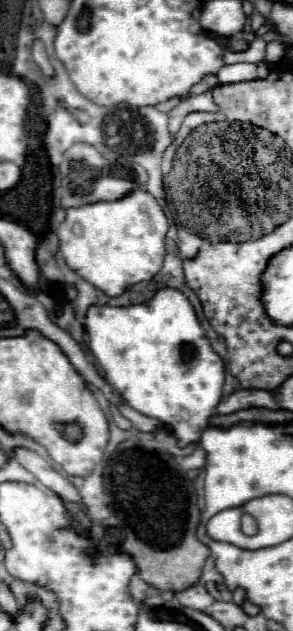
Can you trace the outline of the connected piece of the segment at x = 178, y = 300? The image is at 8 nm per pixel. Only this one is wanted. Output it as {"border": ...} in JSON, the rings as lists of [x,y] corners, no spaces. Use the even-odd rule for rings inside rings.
{"border":[[[163,288],[157,290],[157,294],[147,304],[127,308],[91,306],[85,318],[85,330],[89,334],[89,350],[103,368],[105,380],[117,388],[127,404],[141,414],[167,424],[177,436],[179,446],[199,444],[203,430],[217,414],[217,406],[223,400],[225,368],[219,354],[211,348],[211,342],[185,294],[175,288]]]}

